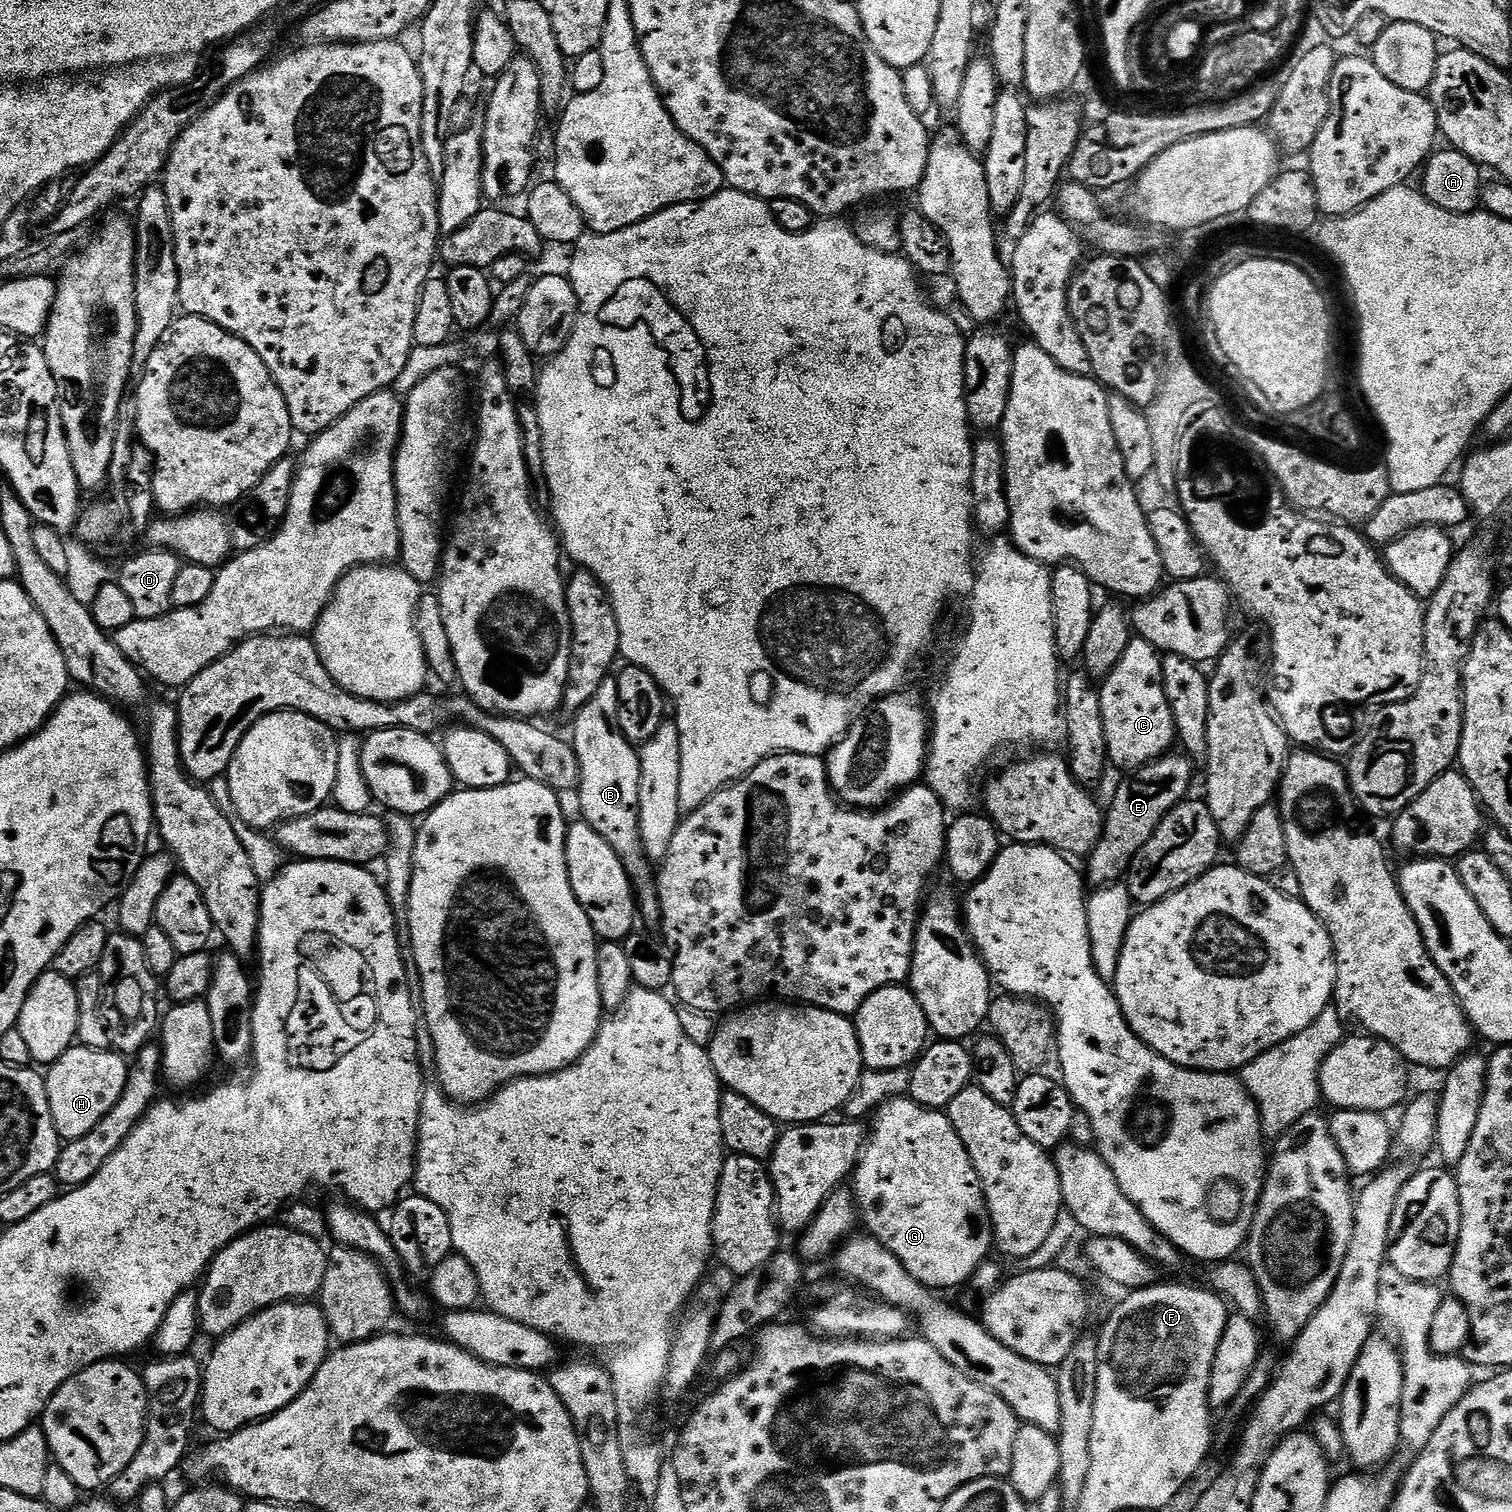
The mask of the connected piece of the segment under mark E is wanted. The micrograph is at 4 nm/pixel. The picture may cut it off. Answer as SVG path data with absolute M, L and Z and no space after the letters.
M1165 754L1158 760L1153 760L1151 764L1145 764L1143 768L1135 769L1131 773L1129 780L1124 780L1116 788L1116 793L1112 796L1112 805L1107 805L1104 818L1104 829L1100 835L1099 842L1094 846L1094 850L1086 857L1088 872L1086 868L1086 880L1092 886L1107 886L1115 884L1127 873L1132 866L1132 860L1140 853L1142 846L1150 842L1154 830L1166 818L1168 811L1177 804L1181 804L1189 795L1188 787L1192 784L1193 761L1187 755L1172 756Z

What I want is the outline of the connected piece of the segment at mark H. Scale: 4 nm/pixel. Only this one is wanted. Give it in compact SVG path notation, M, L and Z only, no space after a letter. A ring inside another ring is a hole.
M73 1046L50 1065L44 1085L48 1091L50 1114L61 1141L77 1140L90 1134L90 1130L94 1130L94 1126L98 1126L98 1122L102 1122L102 1118L114 1110L128 1085L130 1064L124 1060L127 1059L121 1053L108 1048L94 1050Z

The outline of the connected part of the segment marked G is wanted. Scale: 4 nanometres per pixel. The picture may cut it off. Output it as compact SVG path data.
M907 1095L888 1100L876 1109L870 1123L870 1135L854 1169L854 1199L863 1227L865 1224L870 1235L927 1288L941 1290L967 1285L981 1264L989 1259L994 1237L984 1187L962 1138L958 1138L958 1130L954 1130L943 1111L918 1106Z

